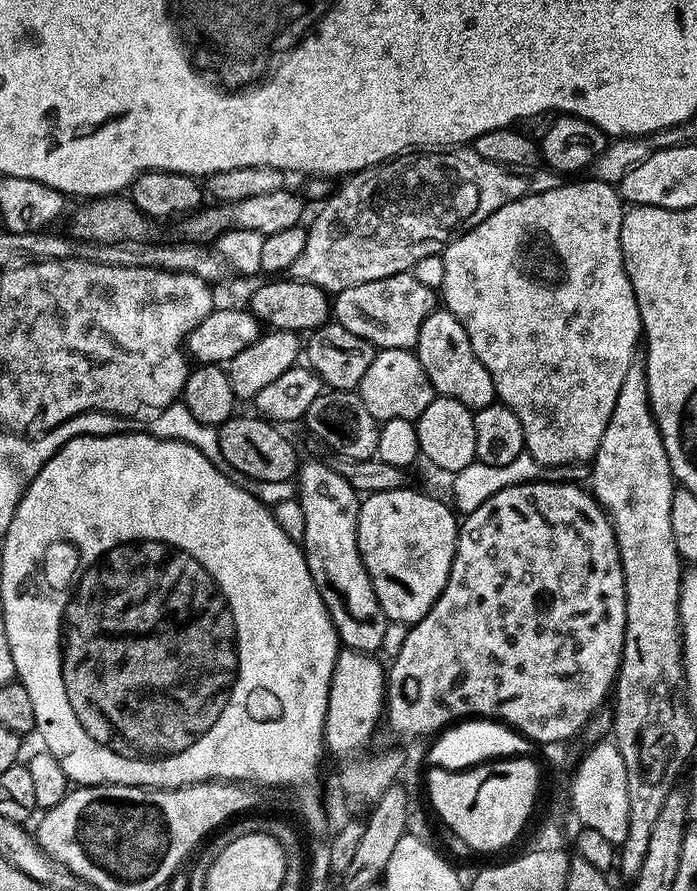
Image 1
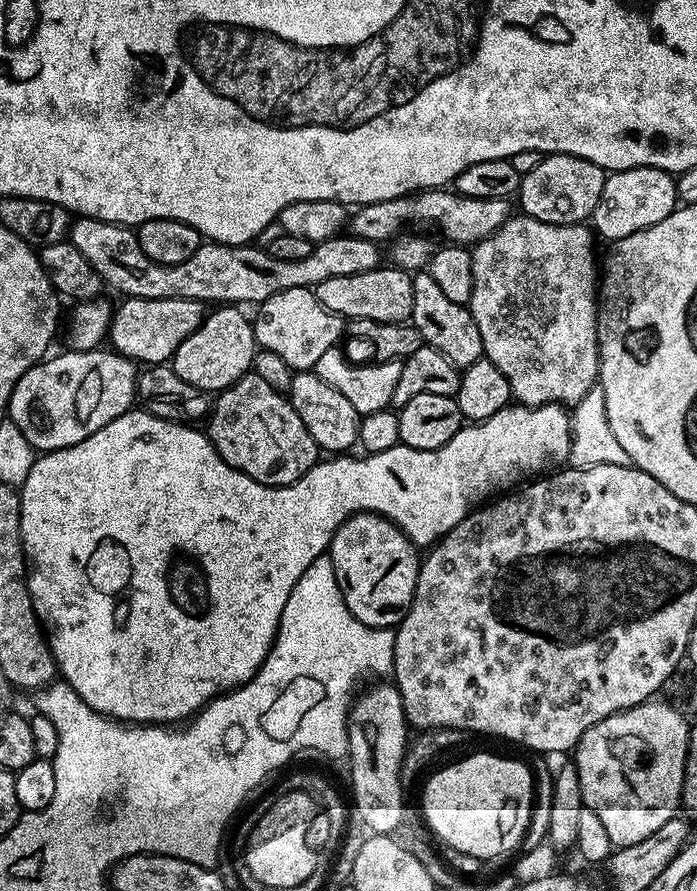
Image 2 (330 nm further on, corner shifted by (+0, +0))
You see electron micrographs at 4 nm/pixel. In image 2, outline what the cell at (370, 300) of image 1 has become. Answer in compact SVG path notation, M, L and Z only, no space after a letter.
M381 266L366 270L366 274L349 274L343 278L326 278L326 282L317 284L315 289L318 302L326 310L345 317L348 320L373 320L406 324L412 319L414 310L414 286L412 276L395 266Z

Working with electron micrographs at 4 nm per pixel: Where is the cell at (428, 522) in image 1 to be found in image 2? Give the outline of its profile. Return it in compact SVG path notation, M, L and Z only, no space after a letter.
M358 512L334 534L330 545L330 563L334 566L338 586L344 595L346 606L368 628L390 628L395 629L400 620L407 614L412 605L414 590L420 573L420 562L422 559L417 545L409 540L405 532L397 524L387 520L385 516L378 516L375 512Z

